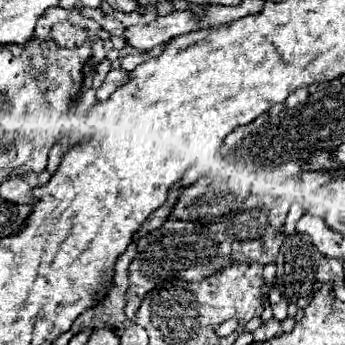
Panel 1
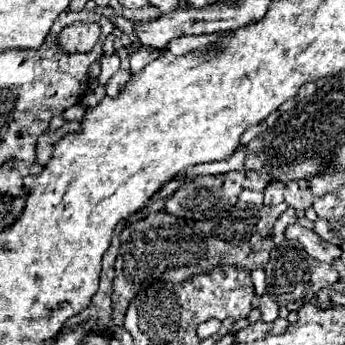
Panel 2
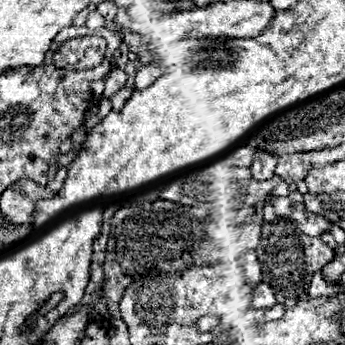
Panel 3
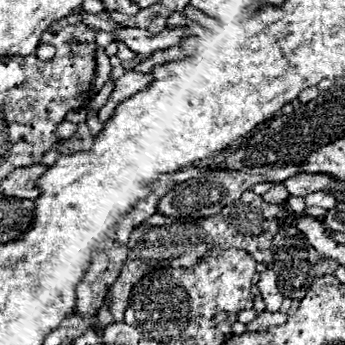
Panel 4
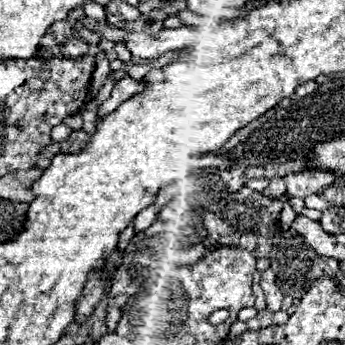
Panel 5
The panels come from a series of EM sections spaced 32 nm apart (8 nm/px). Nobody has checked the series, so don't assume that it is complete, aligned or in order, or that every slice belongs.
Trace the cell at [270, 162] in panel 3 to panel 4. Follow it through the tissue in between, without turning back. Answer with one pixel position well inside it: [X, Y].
[278, 194]

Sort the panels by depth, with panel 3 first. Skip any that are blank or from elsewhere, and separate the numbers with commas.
3, 2, 1, 5, 4

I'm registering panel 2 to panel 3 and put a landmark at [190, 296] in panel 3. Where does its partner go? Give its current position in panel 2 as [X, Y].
[192, 304]

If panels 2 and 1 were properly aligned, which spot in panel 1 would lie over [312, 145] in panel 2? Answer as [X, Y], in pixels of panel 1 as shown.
[304, 144]

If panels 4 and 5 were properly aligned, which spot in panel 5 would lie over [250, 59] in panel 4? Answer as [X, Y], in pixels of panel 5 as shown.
[248, 56]

